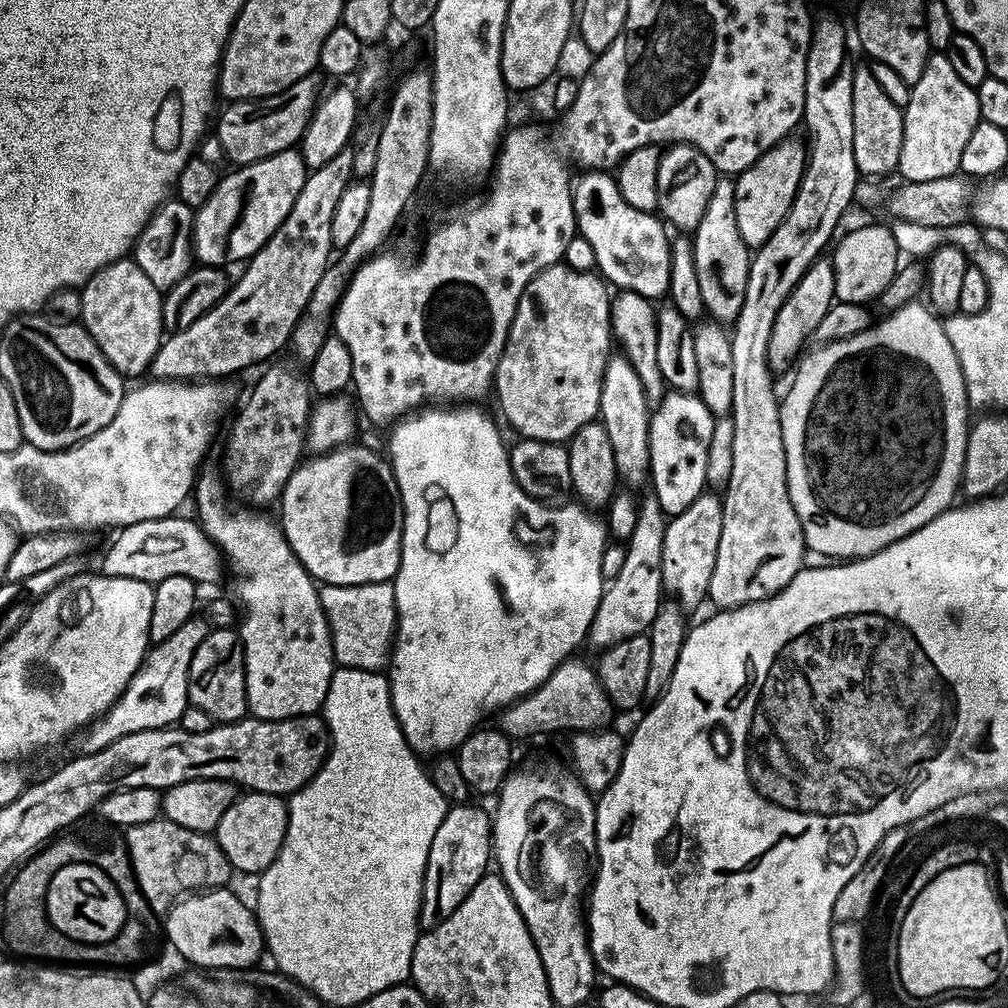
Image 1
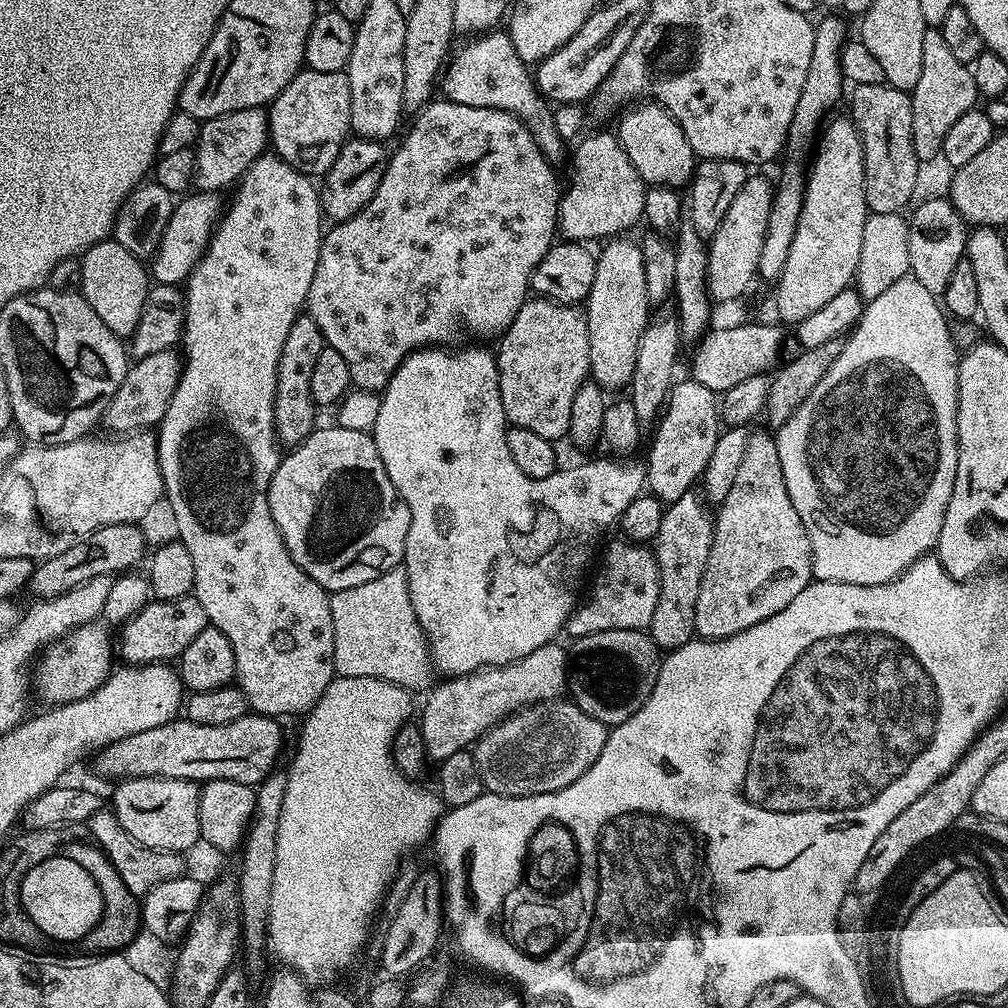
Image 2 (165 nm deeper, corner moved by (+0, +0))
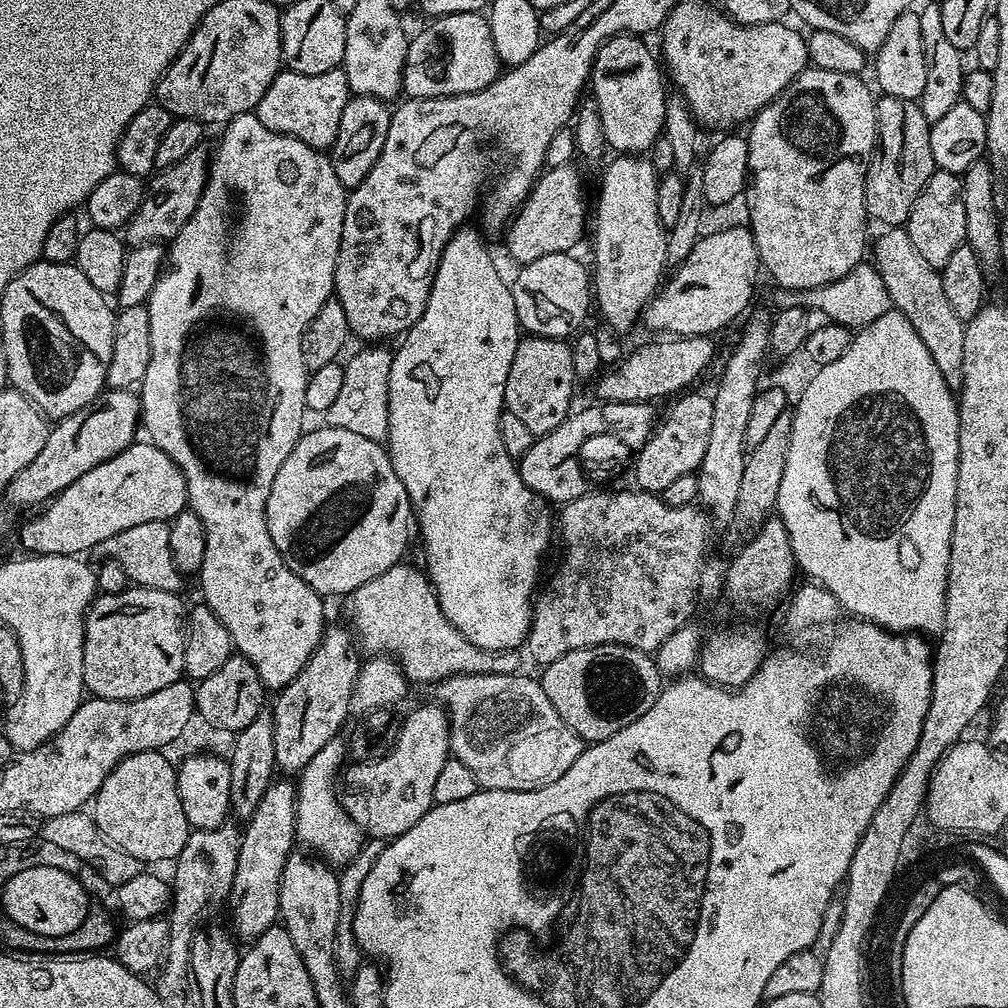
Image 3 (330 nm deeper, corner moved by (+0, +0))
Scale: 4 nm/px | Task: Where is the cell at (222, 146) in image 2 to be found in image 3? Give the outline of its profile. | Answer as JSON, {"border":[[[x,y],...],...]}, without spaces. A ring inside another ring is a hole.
{"border":[[[199,146],[190,150],[177,164],[169,168],[159,169],[147,181],[141,206],[133,214],[133,218],[126,227],[126,240],[135,246],[145,242],[168,242],[182,230],[182,226],[194,214],[198,202],[204,193],[204,186],[208,183],[208,165],[210,163],[209,149]]]}

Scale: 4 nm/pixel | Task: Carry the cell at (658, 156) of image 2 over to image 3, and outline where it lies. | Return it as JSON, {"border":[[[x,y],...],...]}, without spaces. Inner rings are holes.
{"border":[[[620,33],[617,36],[612,36],[610,39],[605,40],[600,48],[596,52],[596,56],[592,61],[592,70],[590,73],[590,92],[593,92],[593,101],[595,102],[599,110],[599,121],[602,122],[602,132],[603,138],[605,140],[605,145],[615,153],[618,154],[644,154],[647,153],[653,146],[657,137],[663,133],[664,122],[665,122],[665,106],[667,104],[668,92],[664,90],[664,84],[662,78],[664,79],[664,74],[659,64],[657,55],[656,58],[652,54],[651,50],[641,41],[641,37],[631,33]]]}

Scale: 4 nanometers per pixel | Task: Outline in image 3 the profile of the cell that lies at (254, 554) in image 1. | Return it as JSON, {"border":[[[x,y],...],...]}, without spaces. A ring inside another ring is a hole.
{"border":[[[255,114],[236,116],[223,125],[221,132],[224,133],[220,136],[220,145],[216,152],[214,148],[210,156],[208,183],[204,186],[202,198],[180,233],[172,237],[172,249],[169,247],[166,252],[167,267],[146,301],[150,318],[150,366],[146,366],[146,374],[138,385],[138,395],[142,407],[142,428],[148,431],[147,439],[163,450],[176,463],[178,470],[182,470],[184,480],[188,483],[188,508],[198,514],[206,530],[206,558],[202,558],[198,573],[200,588],[204,591],[203,603],[214,610],[222,626],[226,626],[233,649],[246,657],[254,670],[258,670],[258,678],[264,683],[265,689],[279,690],[285,688],[303,670],[319,646],[320,639],[324,637],[325,601],[319,592],[302,582],[302,578],[298,578],[298,574],[286,566],[282,554],[274,546],[274,538],[270,538],[264,511],[266,498],[270,498],[274,474],[278,474],[282,462],[290,458],[290,450],[294,450],[306,428],[306,386],[310,373],[306,362],[302,362],[302,334],[306,326],[310,326],[314,314],[318,314],[324,303],[334,296],[334,270],[342,242],[342,222],[346,218],[348,192],[342,182],[338,182],[332,161],[323,151],[311,148],[293,136],[266,130]]]}

